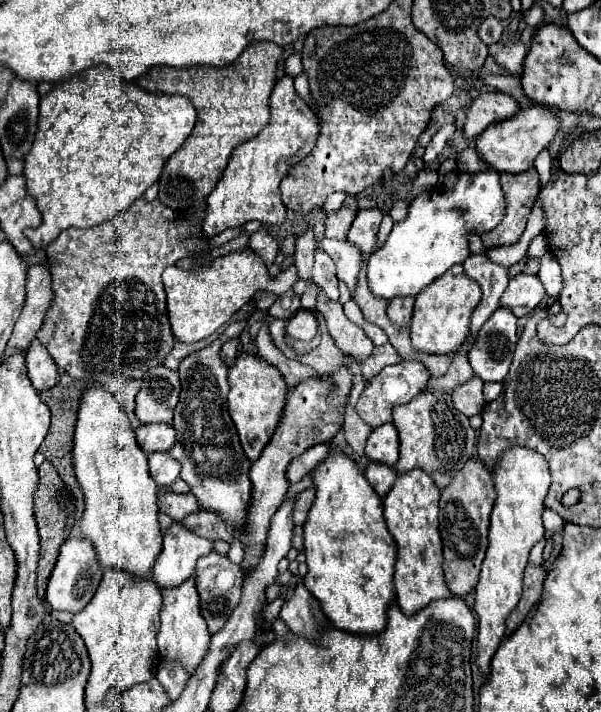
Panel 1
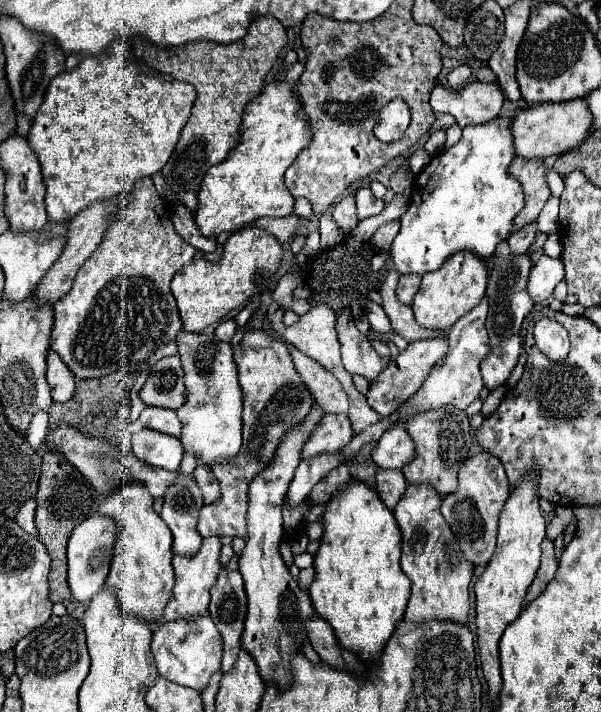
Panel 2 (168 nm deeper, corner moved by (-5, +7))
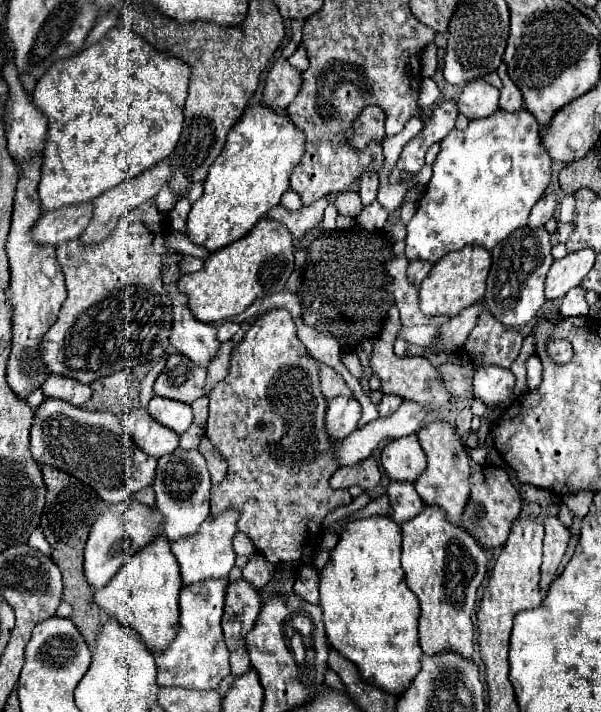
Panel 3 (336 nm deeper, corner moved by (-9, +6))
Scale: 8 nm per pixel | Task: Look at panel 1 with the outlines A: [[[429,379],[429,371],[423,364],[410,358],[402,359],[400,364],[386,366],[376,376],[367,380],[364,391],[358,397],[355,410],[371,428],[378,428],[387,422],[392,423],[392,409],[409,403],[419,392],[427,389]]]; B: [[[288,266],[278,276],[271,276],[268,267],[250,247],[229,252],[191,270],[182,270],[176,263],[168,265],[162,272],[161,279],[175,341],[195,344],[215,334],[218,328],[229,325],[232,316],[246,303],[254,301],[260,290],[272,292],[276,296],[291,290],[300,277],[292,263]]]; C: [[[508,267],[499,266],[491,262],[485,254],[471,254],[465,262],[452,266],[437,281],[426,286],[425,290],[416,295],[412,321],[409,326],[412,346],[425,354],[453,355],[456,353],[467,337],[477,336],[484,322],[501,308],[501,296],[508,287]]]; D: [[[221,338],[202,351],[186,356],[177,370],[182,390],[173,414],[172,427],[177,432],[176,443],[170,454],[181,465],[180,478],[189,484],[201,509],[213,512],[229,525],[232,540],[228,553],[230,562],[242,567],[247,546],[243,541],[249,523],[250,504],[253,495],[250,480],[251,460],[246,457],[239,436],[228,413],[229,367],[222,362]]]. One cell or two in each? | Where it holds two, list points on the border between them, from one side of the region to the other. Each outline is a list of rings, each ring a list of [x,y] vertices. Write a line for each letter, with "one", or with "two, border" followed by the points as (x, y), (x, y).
A: one
B: one
C: two, border (461, 264), (464, 272), (481, 290), (479, 301), (470, 314), (469, 334)
D: one

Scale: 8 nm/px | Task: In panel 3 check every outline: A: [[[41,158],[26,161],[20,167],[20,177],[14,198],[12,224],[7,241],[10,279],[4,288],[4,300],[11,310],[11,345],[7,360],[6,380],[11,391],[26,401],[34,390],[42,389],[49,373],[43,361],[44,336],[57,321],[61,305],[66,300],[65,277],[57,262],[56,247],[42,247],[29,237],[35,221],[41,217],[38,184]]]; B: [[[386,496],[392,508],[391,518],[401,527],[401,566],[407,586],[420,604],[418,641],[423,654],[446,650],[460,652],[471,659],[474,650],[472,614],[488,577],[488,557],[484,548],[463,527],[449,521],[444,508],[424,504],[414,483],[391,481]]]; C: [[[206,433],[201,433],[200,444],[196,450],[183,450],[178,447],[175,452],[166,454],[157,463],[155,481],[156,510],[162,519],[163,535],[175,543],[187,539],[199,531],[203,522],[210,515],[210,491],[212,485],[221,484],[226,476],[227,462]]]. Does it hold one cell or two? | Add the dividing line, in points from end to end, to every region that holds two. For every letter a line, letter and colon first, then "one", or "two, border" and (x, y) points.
A: one
B: two, border (424, 504), (414, 516), (409, 519), (407, 518), (400, 525)
C: two, border (196, 448), (205, 460), (212, 484)

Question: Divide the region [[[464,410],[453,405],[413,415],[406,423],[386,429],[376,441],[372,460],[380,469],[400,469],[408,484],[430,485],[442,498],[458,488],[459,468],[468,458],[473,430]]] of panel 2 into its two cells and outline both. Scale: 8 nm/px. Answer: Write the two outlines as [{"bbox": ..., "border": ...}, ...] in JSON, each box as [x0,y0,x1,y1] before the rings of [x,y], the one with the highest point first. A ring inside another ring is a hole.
[{"bbox":[402,405,473,498],"border":[[[453,405],[440,409],[424,411],[413,415],[403,424],[413,442],[415,442],[415,458],[402,467],[408,484],[430,485],[442,498],[455,493],[458,488],[459,468],[468,458],[469,447],[473,442],[473,430],[464,410]]]},{"bbox":[372,424,415,469],"border":[[[402,424],[386,429],[376,441],[372,460],[380,469],[400,469],[415,458],[415,442]]]}]

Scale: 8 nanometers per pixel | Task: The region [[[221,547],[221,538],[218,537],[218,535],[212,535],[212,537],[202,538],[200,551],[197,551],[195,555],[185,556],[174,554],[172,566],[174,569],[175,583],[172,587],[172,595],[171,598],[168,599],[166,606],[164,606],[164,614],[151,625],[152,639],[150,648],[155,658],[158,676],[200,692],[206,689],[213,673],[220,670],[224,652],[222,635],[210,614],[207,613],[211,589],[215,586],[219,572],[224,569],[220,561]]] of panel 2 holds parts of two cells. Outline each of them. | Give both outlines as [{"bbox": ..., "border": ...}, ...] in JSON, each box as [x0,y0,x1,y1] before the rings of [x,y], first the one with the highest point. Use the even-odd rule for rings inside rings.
[{"bbox":[154,535,224,626],"border":[[[218,535],[202,538],[200,551],[195,555],[176,555],[172,559],[175,583],[172,587],[171,598],[164,606],[164,614],[154,622],[154,626],[163,626],[167,622],[178,619],[193,621],[193,618],[207,613],[210,603],[210,592],[215,586],[219,572],[224,569],[220,561],[222,542]]]},{"bbox":[150,613,224,692],"border":[[[204,613],[193,621],[178,619],[152,628],[150,648],[155,658],[158,676],[173,683],[202,692],[213,673],[220,670],[224,641],[210,614]]]}]

